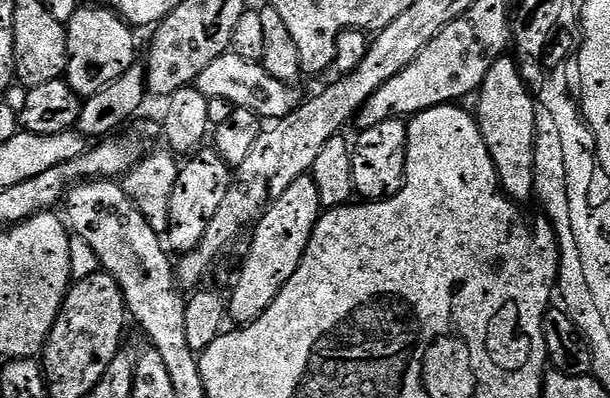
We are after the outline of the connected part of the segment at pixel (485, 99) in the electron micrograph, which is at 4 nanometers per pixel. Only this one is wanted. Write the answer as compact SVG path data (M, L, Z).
M503 57L491 65L491 73L483 81L477 101L475 118L481 132L483 141L491 153L491 161L497 170L497 176L501 182L501 190L518 205L533 203L535 196L535 117L537 116L537 105L534 92L523 81L521 70L517 68L517 60L513 57Z

